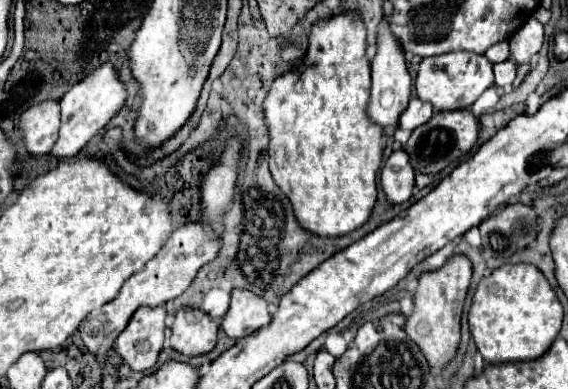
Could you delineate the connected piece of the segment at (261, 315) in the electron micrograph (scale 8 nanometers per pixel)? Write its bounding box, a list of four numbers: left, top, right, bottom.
[222,289,270,339]

